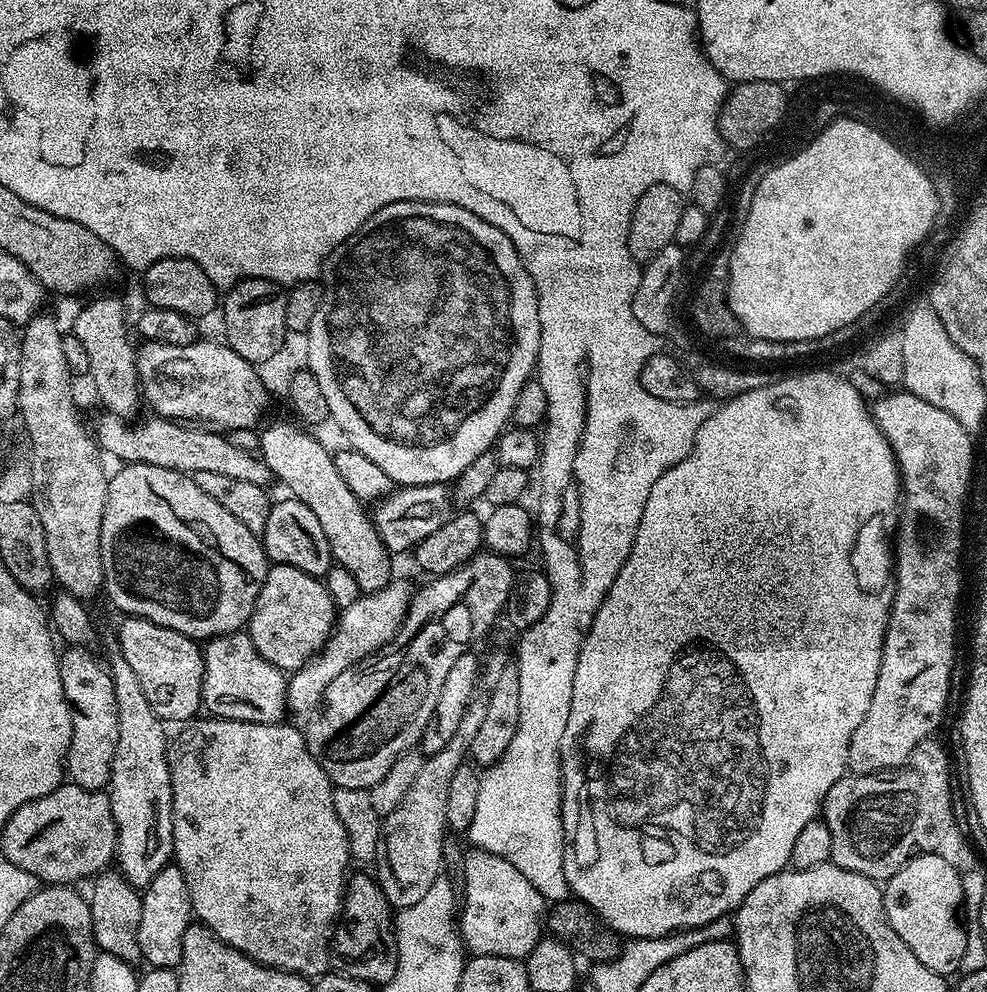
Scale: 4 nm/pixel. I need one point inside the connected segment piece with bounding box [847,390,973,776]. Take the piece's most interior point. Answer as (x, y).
(934, 454)

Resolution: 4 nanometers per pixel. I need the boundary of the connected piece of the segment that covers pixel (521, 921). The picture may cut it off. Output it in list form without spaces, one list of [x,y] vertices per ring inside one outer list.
[[[472,850],[464,857],[462,883],[464,894],[462,890],[462,911],[458,916],[458,931],[465,949],[477,956],[528,956],[532,947],[542,938],[542,917],[546,912],[544,896],[532,885],[535,883],[528,873],[515,868],[504,856]]]

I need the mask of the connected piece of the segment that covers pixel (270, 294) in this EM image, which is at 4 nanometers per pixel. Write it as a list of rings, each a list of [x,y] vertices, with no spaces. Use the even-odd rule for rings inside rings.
[[[243,280],[223,293],[222,312],[223,308],[223,339],[229,348],[257,366],[263,366],[267,360],[279,354],[284,336],[289,335],[286,326],[286,292],[281,285],[269,280]]]

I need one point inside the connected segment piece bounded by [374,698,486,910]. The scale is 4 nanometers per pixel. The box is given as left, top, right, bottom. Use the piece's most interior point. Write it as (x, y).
(410, 856)

